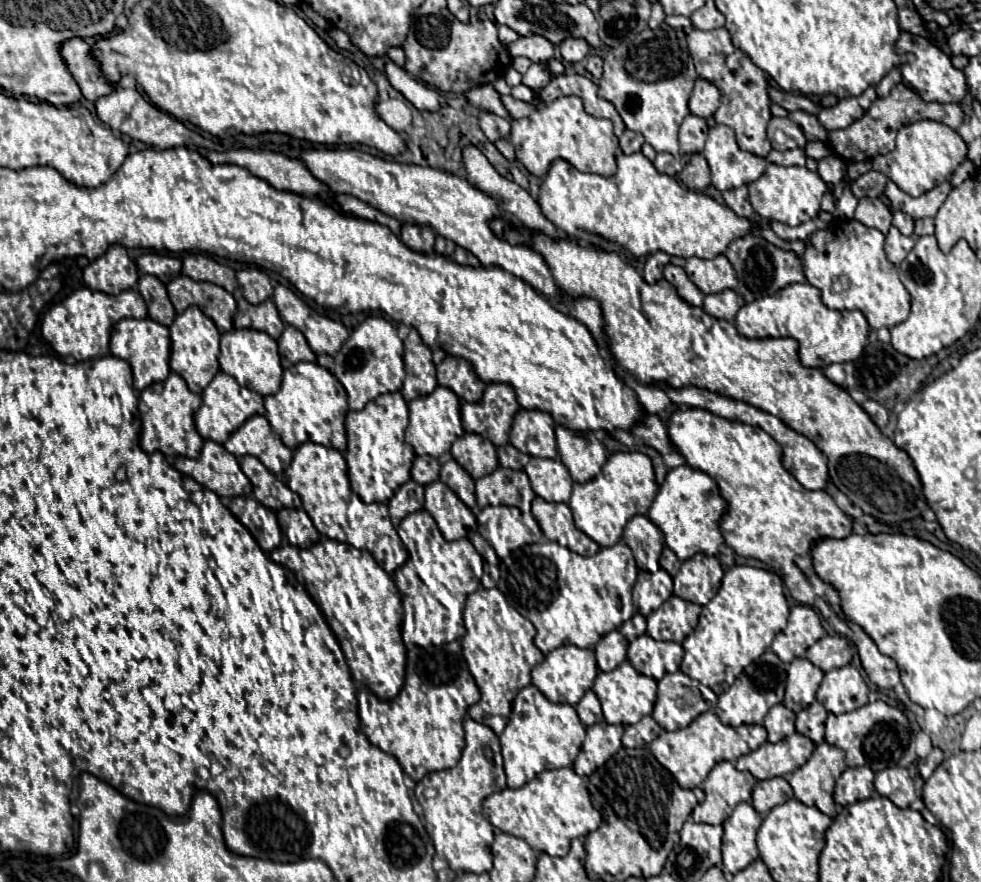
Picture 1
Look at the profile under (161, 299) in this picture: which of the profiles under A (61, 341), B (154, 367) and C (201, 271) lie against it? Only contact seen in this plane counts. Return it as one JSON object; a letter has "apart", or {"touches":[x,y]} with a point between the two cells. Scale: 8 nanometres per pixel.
{"A":{"touches":[144,301]},"B":{"touches":[158,322]},"C":"apart"}

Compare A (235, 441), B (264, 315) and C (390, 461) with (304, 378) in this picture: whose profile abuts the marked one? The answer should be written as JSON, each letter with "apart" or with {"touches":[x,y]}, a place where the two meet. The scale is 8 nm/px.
{"A":{"touches":[276,433]},"B":"apart","C":{"touches":[345,431]}}

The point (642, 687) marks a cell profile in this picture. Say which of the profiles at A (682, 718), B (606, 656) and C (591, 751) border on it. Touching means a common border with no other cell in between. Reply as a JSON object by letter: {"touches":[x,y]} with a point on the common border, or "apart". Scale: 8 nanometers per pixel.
{"A":{"touches":[655,697]},"B":{"touches":[613,668]},"C":{"touches":[613,724]}}

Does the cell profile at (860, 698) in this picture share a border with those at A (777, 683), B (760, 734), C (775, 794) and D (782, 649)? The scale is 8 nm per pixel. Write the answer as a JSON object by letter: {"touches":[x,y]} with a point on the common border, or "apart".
{"A":"apart","B":"apart","C":"apart","D":"apart"}

